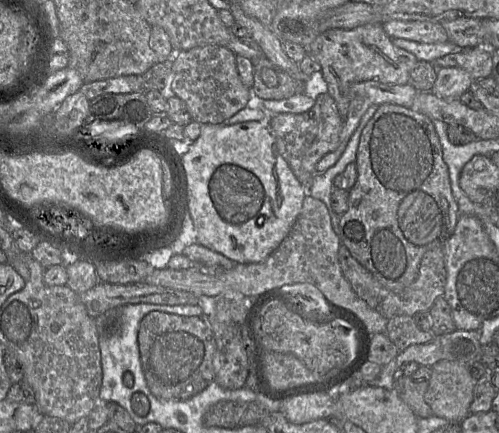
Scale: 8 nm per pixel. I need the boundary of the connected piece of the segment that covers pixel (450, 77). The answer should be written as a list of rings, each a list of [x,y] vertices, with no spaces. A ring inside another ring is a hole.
[[[458,67],[437,68],[432,93],[443,99],[459,99],[475,84],[468,72]]]

